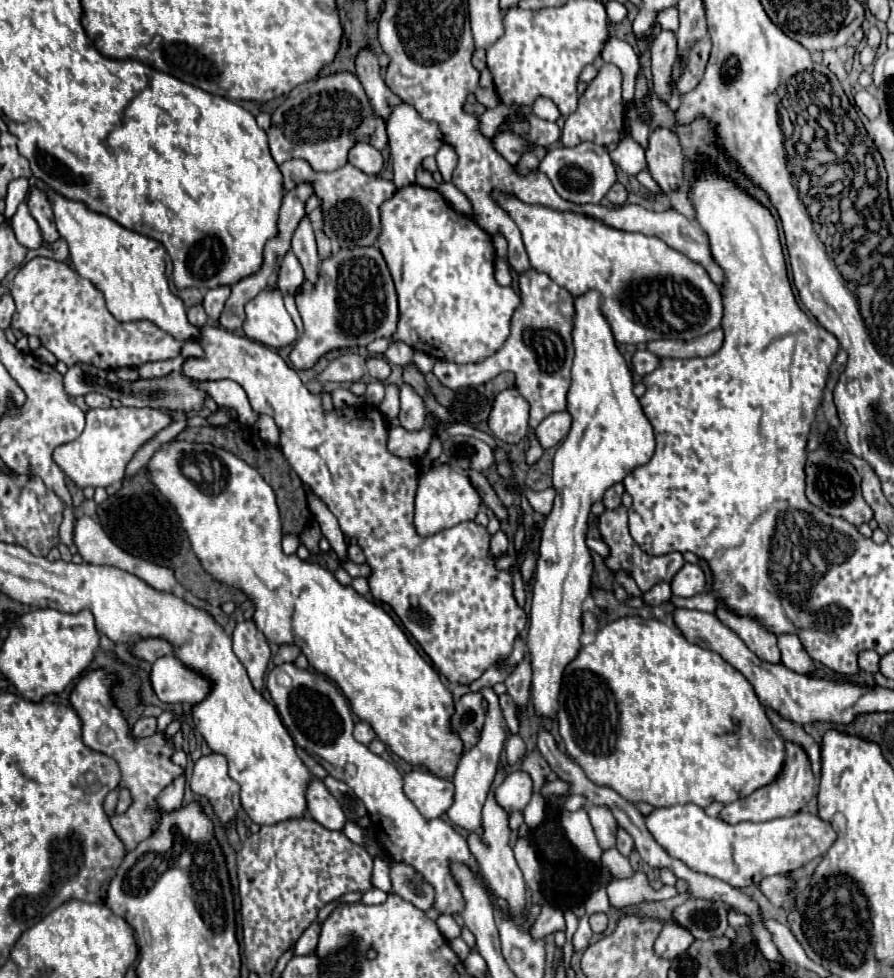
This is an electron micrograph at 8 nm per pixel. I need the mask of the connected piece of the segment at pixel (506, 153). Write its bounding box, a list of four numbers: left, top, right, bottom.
[493,133,525,165]

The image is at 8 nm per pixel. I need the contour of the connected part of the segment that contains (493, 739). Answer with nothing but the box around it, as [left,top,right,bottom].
[447,687,509,833]

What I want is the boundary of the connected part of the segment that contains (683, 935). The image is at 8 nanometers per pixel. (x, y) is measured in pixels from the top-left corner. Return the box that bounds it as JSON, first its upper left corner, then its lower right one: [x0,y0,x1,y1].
[655,921,695,959]

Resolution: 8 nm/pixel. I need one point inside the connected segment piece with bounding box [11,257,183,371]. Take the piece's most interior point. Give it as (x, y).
(65, 311)

